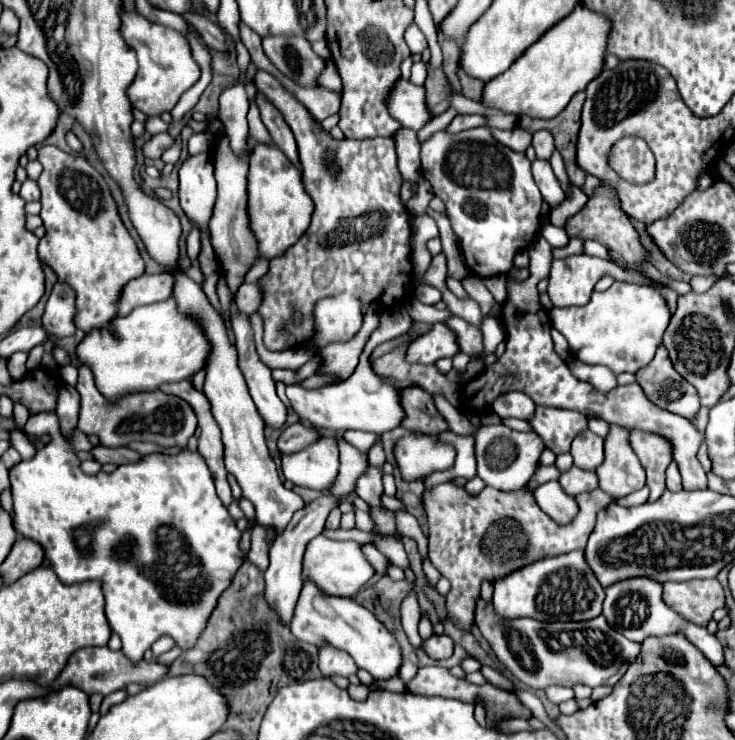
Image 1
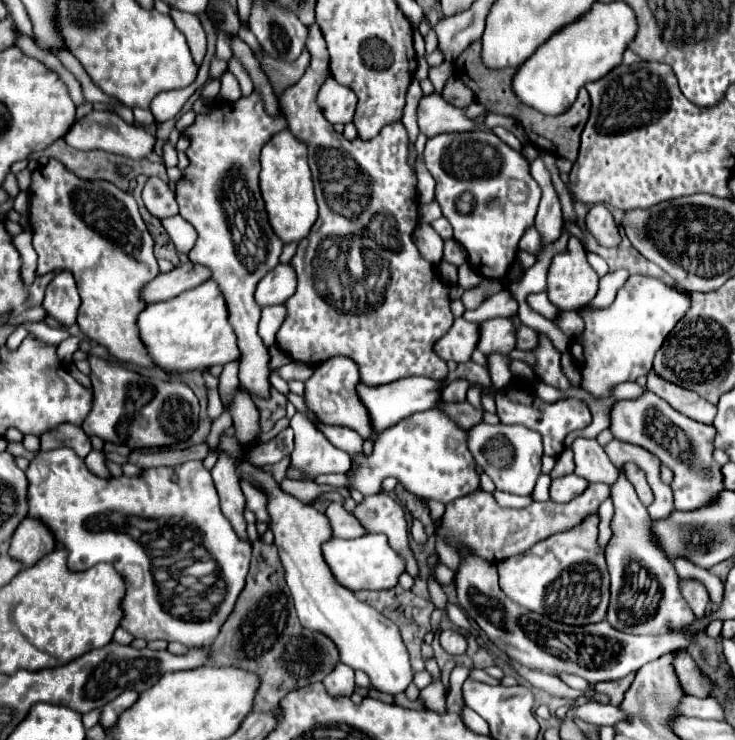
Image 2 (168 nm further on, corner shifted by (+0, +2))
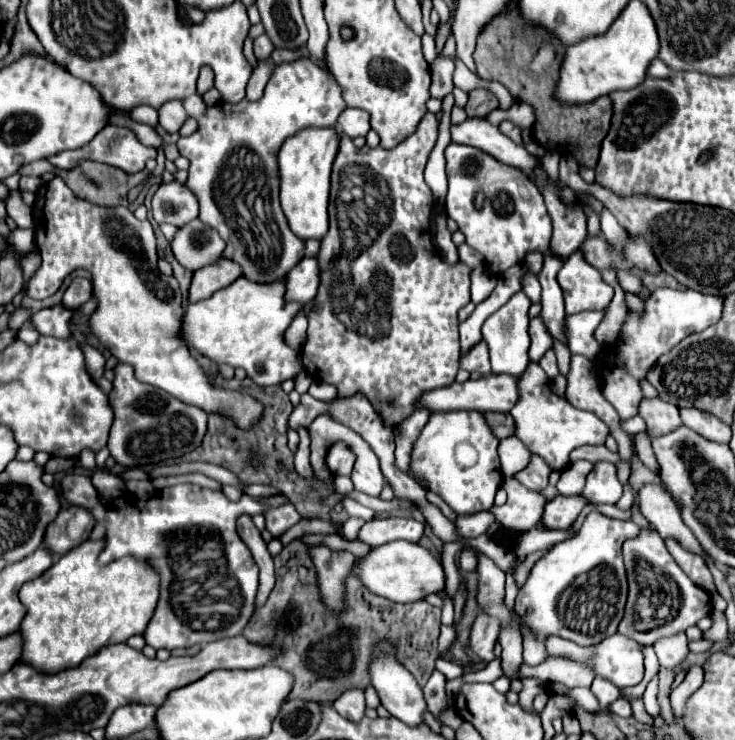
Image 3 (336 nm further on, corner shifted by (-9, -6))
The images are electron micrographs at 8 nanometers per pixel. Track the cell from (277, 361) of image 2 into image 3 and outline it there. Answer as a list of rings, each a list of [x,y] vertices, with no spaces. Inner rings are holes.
[[[240,277],[222,291],[216,291],[210,299],[188,305],[182,323],[182,339],[214,363],[230,363],[232,367],[246,369],[248,377],[262,387],[294,379],[302,369],[302,361],[300,355],[286,345],[284,333],[302,311],[302,305],[286,301],[284,293],[284,281],[252,283]]]

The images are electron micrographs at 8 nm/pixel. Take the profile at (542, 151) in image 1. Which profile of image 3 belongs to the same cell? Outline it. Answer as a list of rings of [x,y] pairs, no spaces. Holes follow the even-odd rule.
[[[618,273],[618,281],[620,281],[620,285],[626,289],[626,291],[630,291],[632,295],[640,295],[640,291],[642,291],[642,281],[640,281],[640,277],[638,275],[630,275],[630,273]]]

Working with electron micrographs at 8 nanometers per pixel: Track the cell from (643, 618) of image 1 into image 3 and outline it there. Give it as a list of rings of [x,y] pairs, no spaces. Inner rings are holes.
[[[642,529],[642,533],[636,539],[624,543],[622,553],[628,573],[630,593],[628,593],[624,619],[618,627],[620,635],[626,635],[638,641],[640,645],[654,645],[660,637],[670,637],[674,633],[686,631],[688,627],[696,625],[702,617],[710,615],[712,611],[710,595],[704,589],[698,589],[686,577],[686,573],[682,573],[678,563],[666,551],[662,537],[654,529]]]

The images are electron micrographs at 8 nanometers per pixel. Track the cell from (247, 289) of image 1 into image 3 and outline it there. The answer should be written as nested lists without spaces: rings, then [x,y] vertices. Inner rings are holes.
[[[304,257],[286,277],[286,301],[308,303],[318,293],[318,259]]]

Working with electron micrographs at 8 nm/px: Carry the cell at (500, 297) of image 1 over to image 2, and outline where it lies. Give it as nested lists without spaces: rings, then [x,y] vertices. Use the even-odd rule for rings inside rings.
[[[503,289],[495,295],[491,295],[489,299],[485,299],[477,309],[465,311],[463,319],[479,323],[479,321],[485,321],[491,317],[511,317],[515,313],[517,313],[517,301],[509,289]]]

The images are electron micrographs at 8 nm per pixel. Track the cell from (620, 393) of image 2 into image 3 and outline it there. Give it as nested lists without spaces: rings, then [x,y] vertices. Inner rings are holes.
[[[644,399],[640,403],[640,417],[648,425],[650,437],[662,437],[666,433],[672,433],[674,429],[682,427],[682,419],[676,405],[664,403],[662,399]]]

